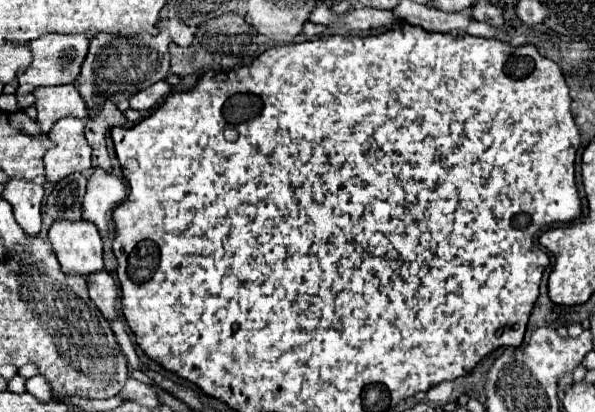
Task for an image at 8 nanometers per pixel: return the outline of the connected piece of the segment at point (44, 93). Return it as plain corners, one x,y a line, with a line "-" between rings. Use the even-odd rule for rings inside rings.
74,85
38,87
38,91
34,91
34,95
36,95
38,123
42,125
44,133
48,133
52,129
52,125
66,115
74,115
80,119
88,117
86,105

